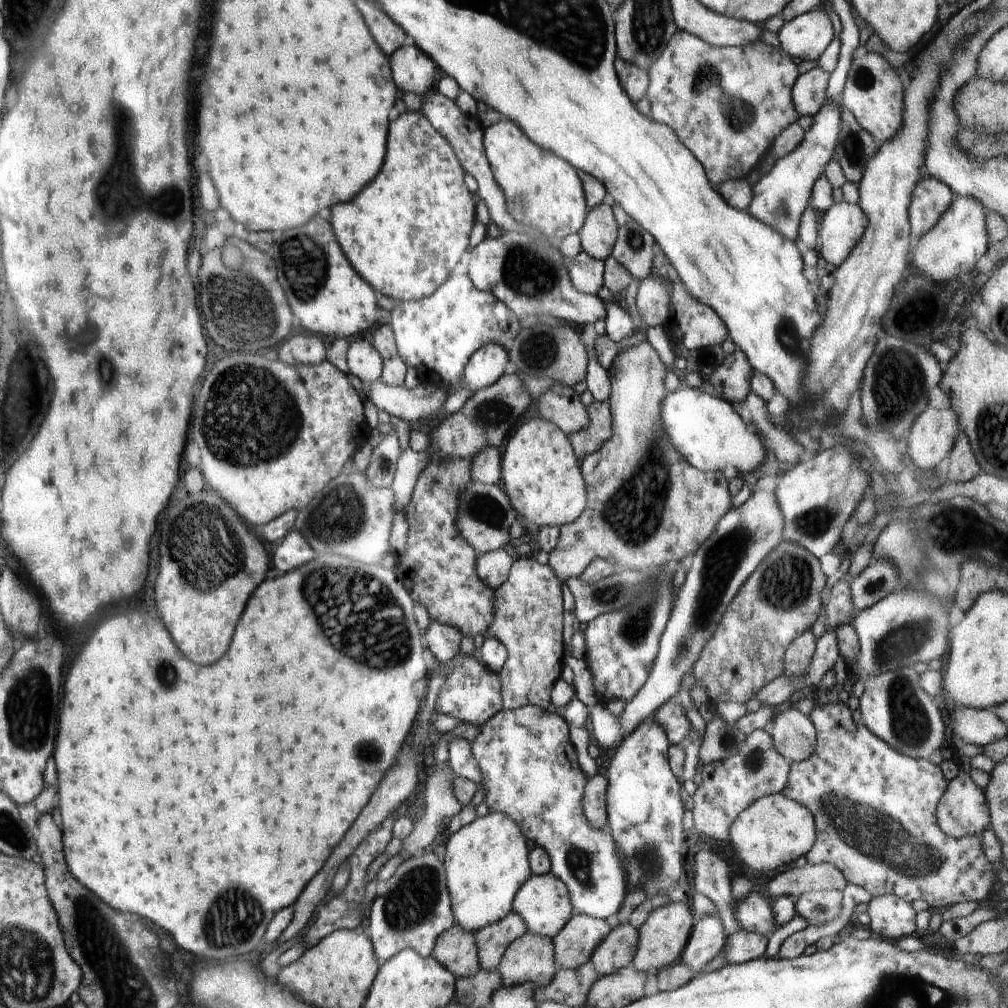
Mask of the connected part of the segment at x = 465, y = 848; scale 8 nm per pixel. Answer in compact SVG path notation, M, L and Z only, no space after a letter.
M489 812L484 818L476 817L473 822L453 834L445 844L446 854L443 861L446 880L451 898L453 917L463 929L476 934L485 926L501 921L510 914L518 889L532 876L529 865L529 850L521 828L501 812Z

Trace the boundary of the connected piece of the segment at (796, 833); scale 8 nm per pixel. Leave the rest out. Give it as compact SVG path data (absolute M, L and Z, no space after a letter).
M783 792L755 800L745 811L742 811L738 818L729 828L729 840L738 852L738 858L754 872L770 872L778 870L800 856L807 856L816 838L815 820L811 812L795 800L788 798Z

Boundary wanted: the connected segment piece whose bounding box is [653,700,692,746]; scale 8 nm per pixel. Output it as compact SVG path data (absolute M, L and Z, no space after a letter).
M672 700L662 704L653 716L662 727L671 745L683 746L692 724L687 720L684 708Z

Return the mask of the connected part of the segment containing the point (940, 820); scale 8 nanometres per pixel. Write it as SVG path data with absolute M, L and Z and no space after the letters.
M966 772L958 773L958 776L947 784L946 792L938 801L936 814L937 823L942 832L955 839L968 835L979 837L991 824L987 797Z

